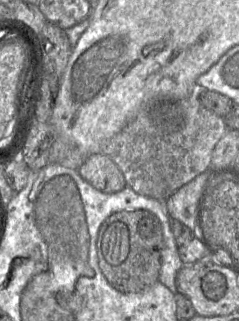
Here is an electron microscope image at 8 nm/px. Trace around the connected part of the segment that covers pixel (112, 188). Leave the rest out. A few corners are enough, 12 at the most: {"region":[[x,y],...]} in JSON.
{"region":[[105,154],[90,155],[78,172],[104,193],[127,186]]}

